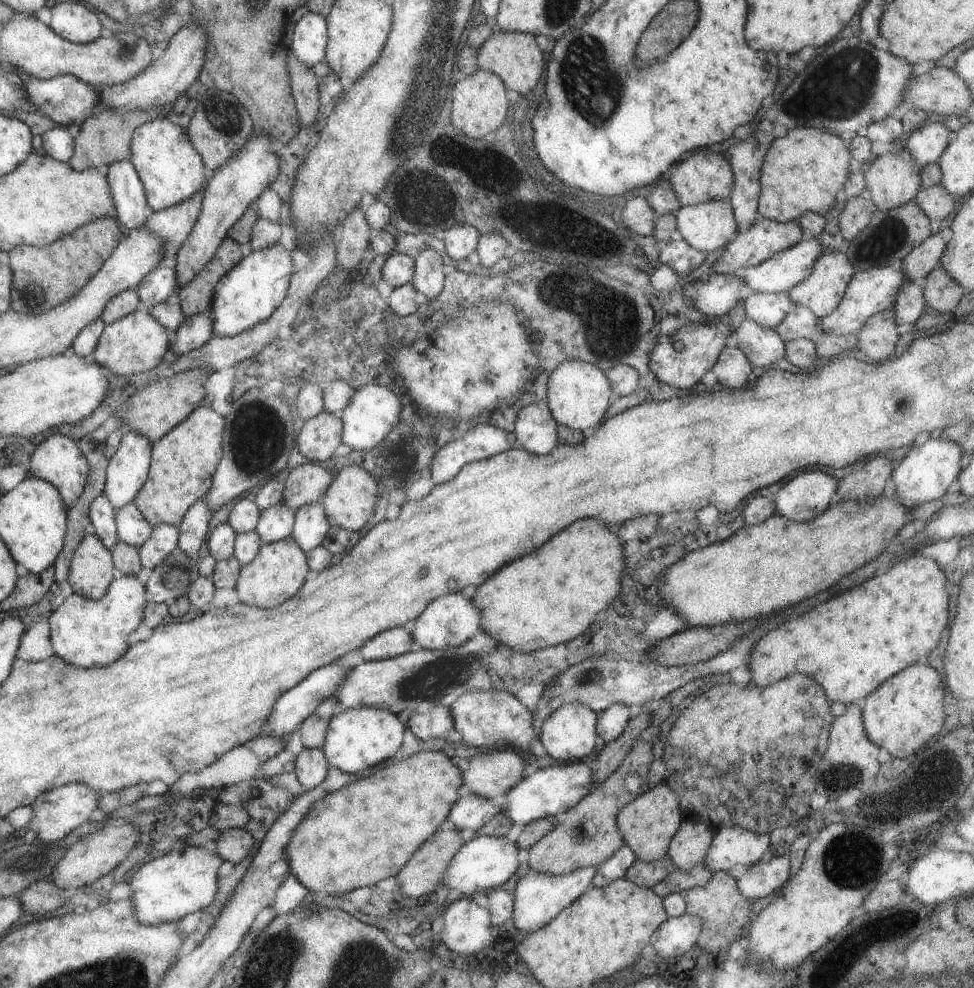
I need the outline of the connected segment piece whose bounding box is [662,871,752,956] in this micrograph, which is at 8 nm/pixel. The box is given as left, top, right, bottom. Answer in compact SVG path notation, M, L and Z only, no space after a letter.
M715 872L701 887L693 887L682 893L668 893L662 898L662 906L668 917L681 916L685 911L701 920L702 928L697 938L697 946L708 955L726 951L731 942L741 938L745 924L749 922L751 902L743 899L736 888L736 881L727 872Z

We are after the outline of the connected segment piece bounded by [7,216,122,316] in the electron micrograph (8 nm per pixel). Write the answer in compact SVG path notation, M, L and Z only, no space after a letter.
M104 216L79 226L75 232L43 248L33 248L33 246L11 248L7 252L8 267L12 274L8 310L35 316L71 298L101 268L101 264L117 246L121 236L115 220Z

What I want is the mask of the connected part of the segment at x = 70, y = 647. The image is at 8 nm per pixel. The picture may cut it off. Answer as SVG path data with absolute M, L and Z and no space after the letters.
M119 576L114 577L105 594L98 599L88 599L75 593L59 598L46 618L53 655L79 668L105 666L117 660L127 650L127 636L143 620L144 594L145 586L137 576Z

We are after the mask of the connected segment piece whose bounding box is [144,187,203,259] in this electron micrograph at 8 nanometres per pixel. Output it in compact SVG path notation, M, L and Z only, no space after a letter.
M203 187L191 198L152 212L145 219L147 232L155 232L163 240L163 259L173 258L199 216Z

